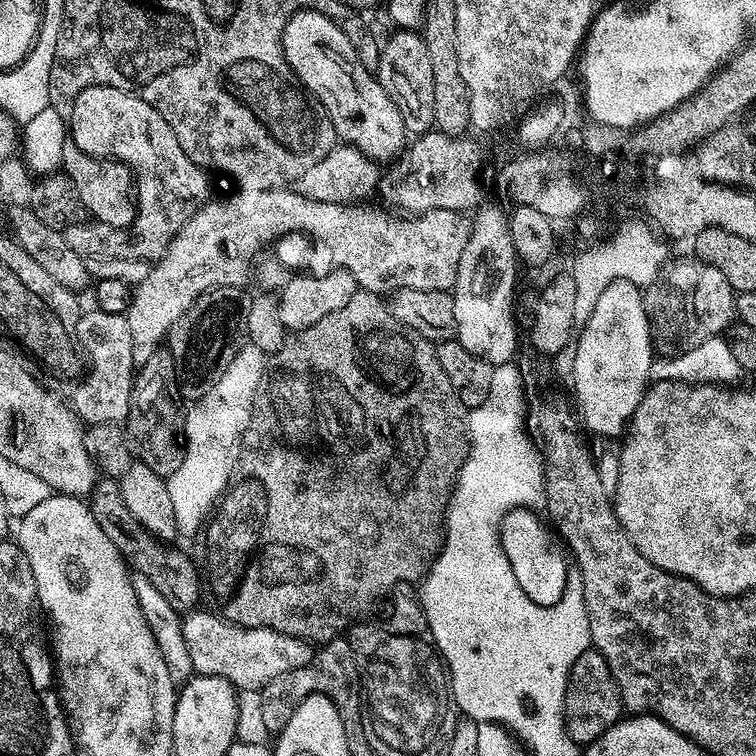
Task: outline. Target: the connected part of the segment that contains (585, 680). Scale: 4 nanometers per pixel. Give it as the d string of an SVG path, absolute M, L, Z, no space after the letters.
M595 650L583 652L574 662L566 682L564 695L564 728L568 737L578 746L587 746L595 742L606 730L610 730L622 719L622 705L618 682L602 654Z

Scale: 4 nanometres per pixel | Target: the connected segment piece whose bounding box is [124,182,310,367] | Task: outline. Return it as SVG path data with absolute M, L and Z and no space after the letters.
M242 182L235 190L230 196L203 205L173 238L167 252L150 268L148 276L135 285L124 315L130 327L136 367L145 365L147 359L161 349L174 322L203 293L245 285L250 260L264 241L273 241L288 232L307 230L310 198L295 189L263 188Z

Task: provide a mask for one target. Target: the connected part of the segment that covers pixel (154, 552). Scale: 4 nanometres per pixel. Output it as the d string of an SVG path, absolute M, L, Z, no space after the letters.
M112 478L97 479L90 493L90 507L94 514L94 522L102 526L102 534L114 542L114 546L120 552L120 557L128 565L132 572L142 574L162 590L168 599L180 610L192 610L197 607L196 599L200 596L200 584L202 588L202 576L192 557L187 551L179 552L176 546L161 546L155 536L147 530L130 514L126 502L122 502L119 483Z

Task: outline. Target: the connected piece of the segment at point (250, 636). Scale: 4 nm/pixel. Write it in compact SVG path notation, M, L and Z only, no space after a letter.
M189 611L180 626L195 675L224 678L237 690L261 689L278 674L310 659L309 645L297 637L275 632L273 628L240 628L215 611L200 611Z

